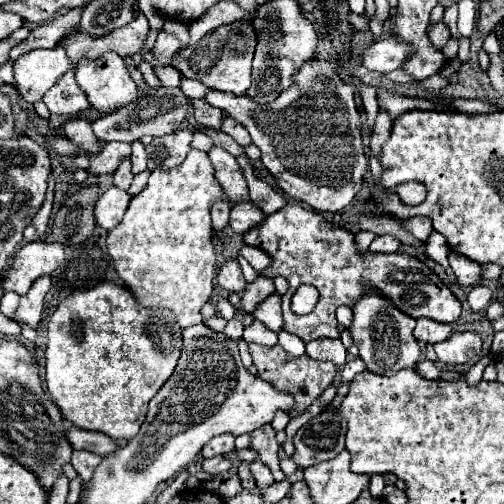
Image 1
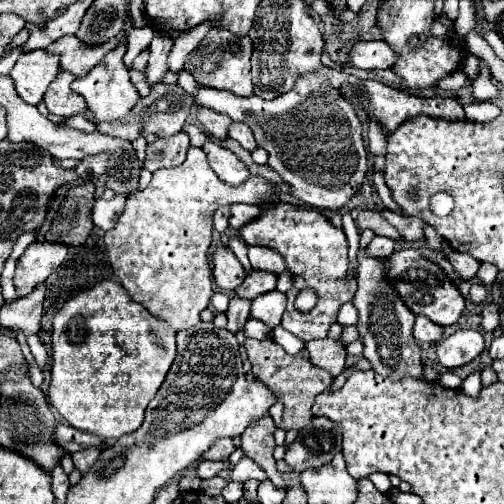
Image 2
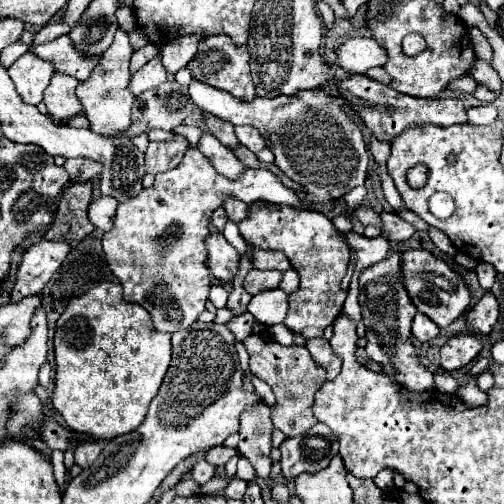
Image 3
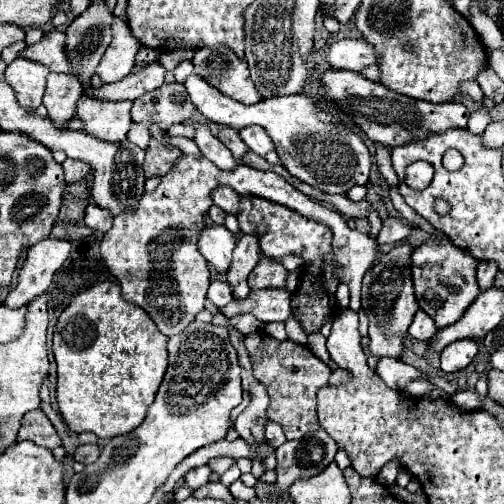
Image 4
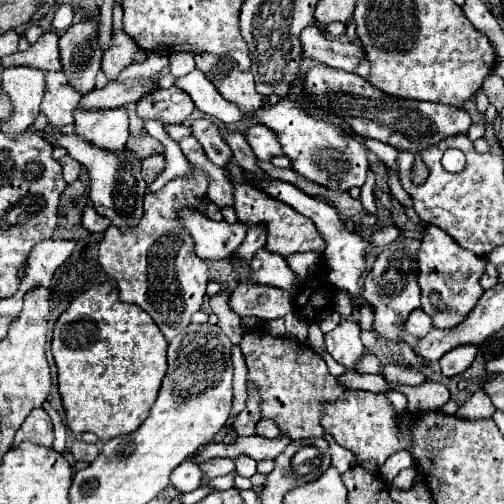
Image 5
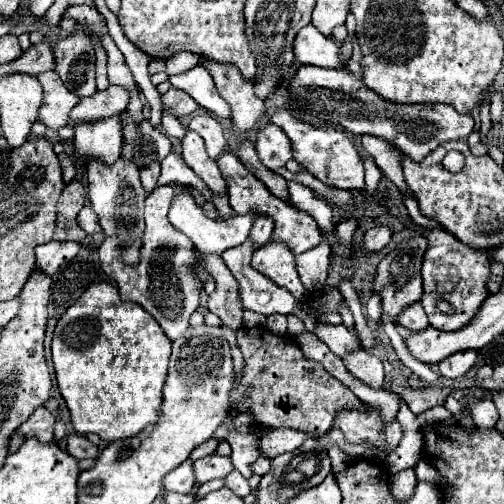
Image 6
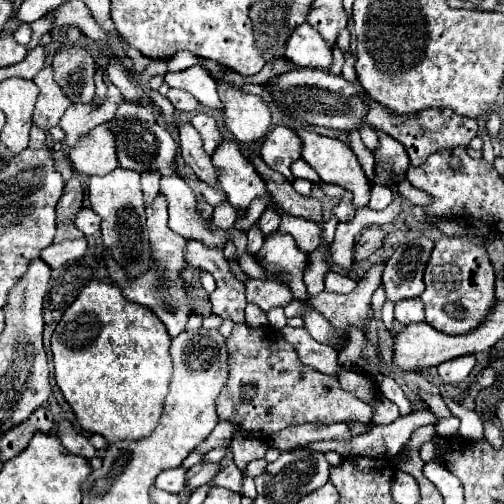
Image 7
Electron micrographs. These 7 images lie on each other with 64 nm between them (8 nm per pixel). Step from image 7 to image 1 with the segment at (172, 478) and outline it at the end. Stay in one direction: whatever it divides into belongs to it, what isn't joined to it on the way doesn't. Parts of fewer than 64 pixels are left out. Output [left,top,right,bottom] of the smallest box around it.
[202,456,232,476]

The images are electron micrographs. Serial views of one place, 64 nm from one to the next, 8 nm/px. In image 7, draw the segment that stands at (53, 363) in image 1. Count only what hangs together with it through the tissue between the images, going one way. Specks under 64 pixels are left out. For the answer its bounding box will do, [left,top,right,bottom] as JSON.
[52,280,172,444]

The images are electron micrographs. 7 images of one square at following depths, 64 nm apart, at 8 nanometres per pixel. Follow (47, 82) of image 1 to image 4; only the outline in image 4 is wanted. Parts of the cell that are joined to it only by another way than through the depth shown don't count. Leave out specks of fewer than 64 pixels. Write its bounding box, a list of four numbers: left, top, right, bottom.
[6,58,50,112]

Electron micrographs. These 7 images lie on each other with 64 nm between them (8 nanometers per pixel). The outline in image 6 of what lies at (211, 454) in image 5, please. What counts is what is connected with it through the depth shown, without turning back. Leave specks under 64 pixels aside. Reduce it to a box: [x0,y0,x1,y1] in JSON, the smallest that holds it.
[260,428,314,458]

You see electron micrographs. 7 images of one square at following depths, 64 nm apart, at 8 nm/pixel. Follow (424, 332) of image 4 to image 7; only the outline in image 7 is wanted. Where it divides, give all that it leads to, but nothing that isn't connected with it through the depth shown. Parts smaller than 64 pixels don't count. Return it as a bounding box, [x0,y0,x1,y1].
[396,298,424,324]

